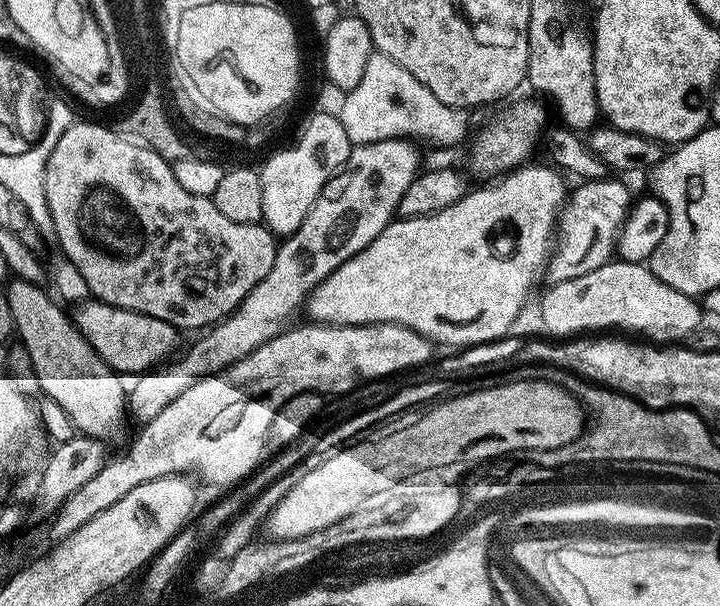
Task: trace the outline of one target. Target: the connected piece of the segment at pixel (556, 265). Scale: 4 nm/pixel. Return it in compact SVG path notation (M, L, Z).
M623 179L585 180L577 183L578 186L573 192L571 189L556 221L554 247L551 256L548 257L546 269L546 280L549 285L566 282L570 278L578 278L582 274L590 274L590 270L598 270L598 266L609 263L613 259L616 252L616 241L620 239L620 228L628 216L628 209L634 203L634 196L628 193L627 186L620 180Z

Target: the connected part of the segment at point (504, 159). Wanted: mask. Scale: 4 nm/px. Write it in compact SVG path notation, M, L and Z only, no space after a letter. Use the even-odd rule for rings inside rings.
M539 99L536 100L518 101L513 106L512 112L490 121L477 134L476 141L473 142L472 149L468 152L468 164L472 167L471 175L473 177L476 175L496 178L505 172L512 171L513 168L519 168L529 163L531 156L528 155L538 148L542 140L542 133L549 123L549 121L547 122L549 109Z

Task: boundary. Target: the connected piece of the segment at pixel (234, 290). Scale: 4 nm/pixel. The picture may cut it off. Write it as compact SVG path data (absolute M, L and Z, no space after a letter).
M74 122L62 138L58 138L58 146L50 154L50 158L44 167L44 185L46 186L46 206L50 206L50 218L52 219L51 231L56 232L56 240L60 243L60 248L65 252L67 263L73 264L86 278L86 286L89 293L95 299L106 302L115 308L125 308L134 310L138 314L150 314L150 318L162 318L162 322L170 322L175 328L187 330L187 328L207 329L220 323L224 317L229 316L241 302L270 274L270 266L274 266L276 249L278 247L277 237L269 228L265 228L263 223L243 224L233 222L218 210L216 203L210 196L199 196L190 194L190 190L174 178L174 170L171 163L163 160L154 150L144 143L137 142L135 139L122 136L113 131L111 127L103 128L100 124L80 124Z

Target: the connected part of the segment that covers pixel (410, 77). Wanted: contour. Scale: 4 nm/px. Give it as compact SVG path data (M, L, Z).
M373 51L370 62L366 62L362 82L347 89L345 96L348 97L338 109L338 115L353 145L383 140L425 140L440 148L452 148L462 143L468 132L469 113L465 109L438 102L406 66L398 66L394 58L386 58L386 54L378 51Z

